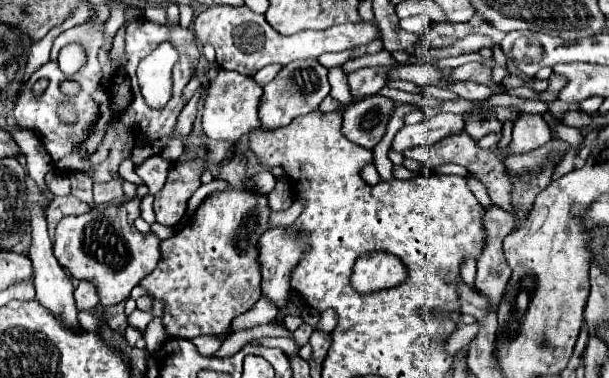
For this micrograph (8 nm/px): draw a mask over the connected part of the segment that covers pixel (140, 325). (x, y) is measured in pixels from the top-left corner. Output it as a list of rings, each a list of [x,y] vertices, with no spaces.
[[[135,309],[130,317],[127,317],[128,325],[134,326],[138,328],[142,335],[148,325],[148,323],[153,319],[149,312],[139,311],[139,309]]]

